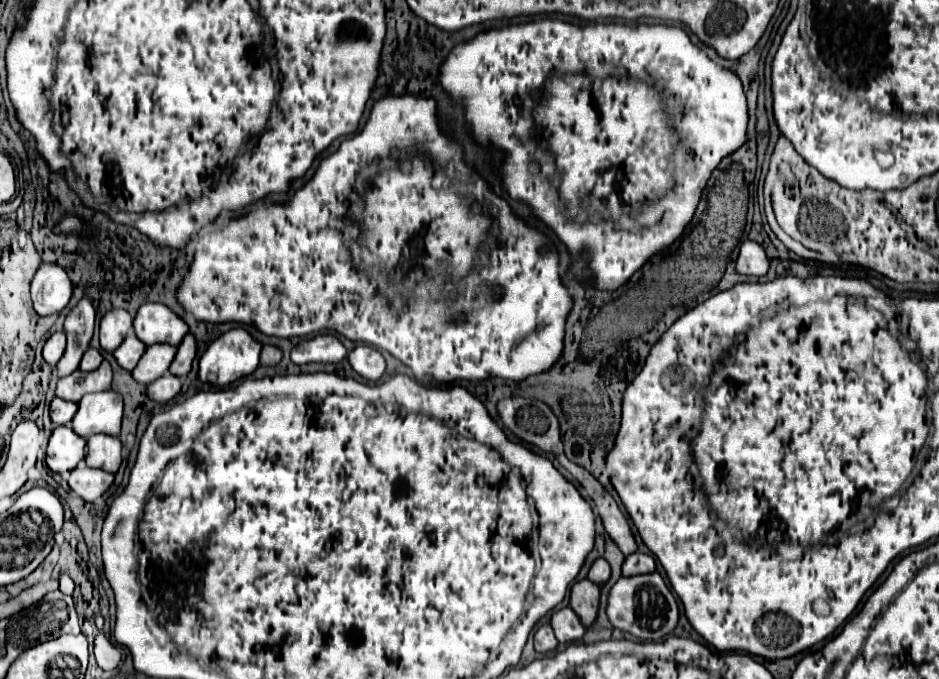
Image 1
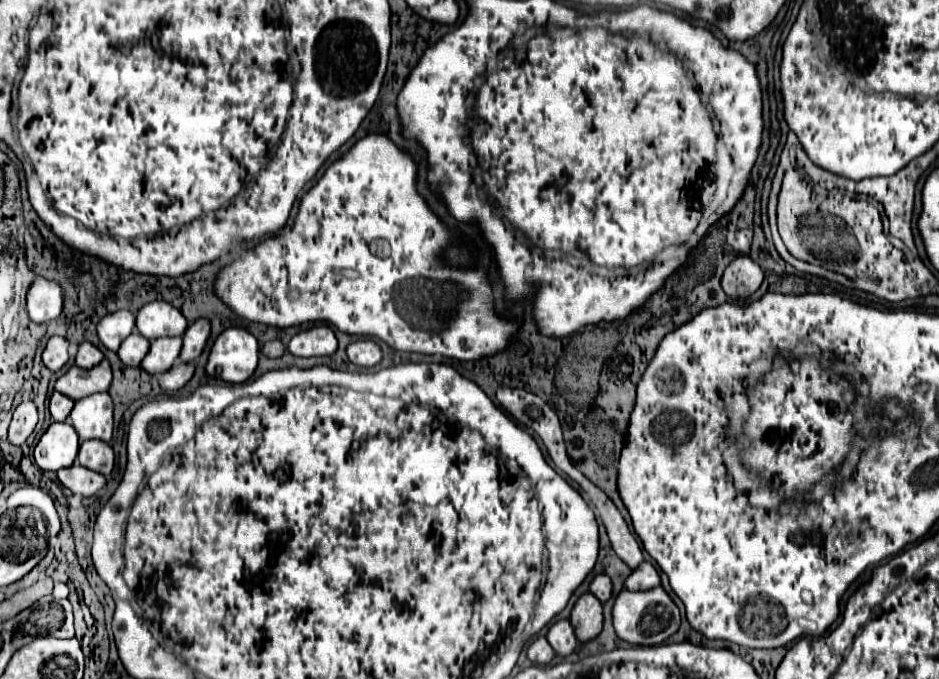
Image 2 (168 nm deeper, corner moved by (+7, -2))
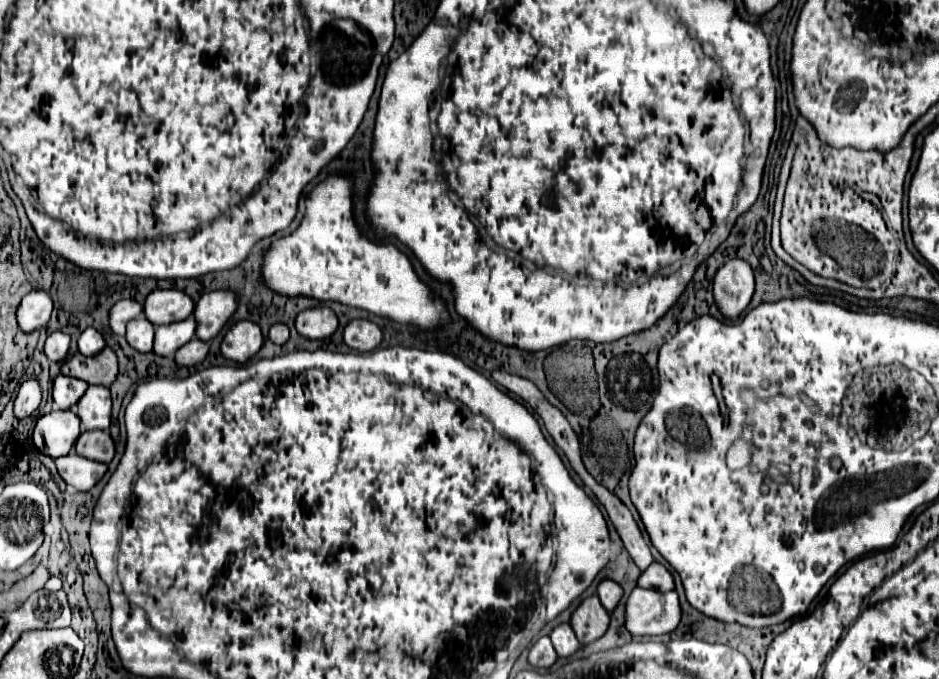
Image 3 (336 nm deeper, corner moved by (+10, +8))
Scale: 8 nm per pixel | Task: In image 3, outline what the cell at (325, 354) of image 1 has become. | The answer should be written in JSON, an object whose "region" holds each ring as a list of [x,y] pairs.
{"region":[[[328,306],[308,308],[296,316],[296,330],[306,338],[328,338],[336,332],[338,318]]]}

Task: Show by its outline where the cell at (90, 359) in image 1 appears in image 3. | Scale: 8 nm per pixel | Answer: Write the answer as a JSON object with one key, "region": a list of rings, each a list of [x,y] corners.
{"region":[[[86,328],[78,338],[78,348],[80,348],[80,354],[84,354],[84,356],[94,356],[104,346],[106,346],[106,342],[96,328]]]}

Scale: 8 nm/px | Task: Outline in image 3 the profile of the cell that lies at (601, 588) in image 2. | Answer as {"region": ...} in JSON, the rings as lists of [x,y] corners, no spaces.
{"region":[[[602,580],[600,586],[598,586],[598,596],[600,596],[602,606],[608,612],[612,612],[618,606],[620,598],[622,598],[622,588],[616,582],[612,582],[612,580]]]}

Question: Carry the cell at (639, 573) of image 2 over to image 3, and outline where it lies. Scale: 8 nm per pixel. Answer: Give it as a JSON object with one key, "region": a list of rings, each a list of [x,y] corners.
{"region":[[[654,562],[646,572],[642,572],[642,576],[638,580],[638,586],[640,588],[650,588],[650,590],[656,590],[656,592],[674,590],[672,574],[660,562]]]}

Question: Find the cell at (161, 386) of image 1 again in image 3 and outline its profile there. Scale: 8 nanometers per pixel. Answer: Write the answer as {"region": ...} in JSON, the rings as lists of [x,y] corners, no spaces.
{"region":[[[192,338],[188,344],[184,344],[178,352],[176,352],[176,362],[180,366],[194,366],[194,364],[200,364],[206,354],[210,350],[210,344],[208,342],[202,342],[198,338]]]}

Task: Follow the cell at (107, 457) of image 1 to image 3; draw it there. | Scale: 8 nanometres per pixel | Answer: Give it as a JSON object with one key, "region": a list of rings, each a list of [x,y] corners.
{"region":[[[90,430],[90,432],[82,432],[80,438],[76,440],[76,454],[96,460],[96,462],[104,462],[108,464],[114,458],[114,442],[110,432],[106,430]]]}

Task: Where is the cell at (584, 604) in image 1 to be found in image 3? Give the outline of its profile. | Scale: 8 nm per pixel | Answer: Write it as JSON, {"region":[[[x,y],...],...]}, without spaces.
{"region":[[[598,596],[586,598],[576,608],[576,612],[572,614],[572,620],[570,620],[572,630],[576,632],[576,638],[580,640],[582,646],[602,638],[606,634],[608,622],[610,622],[610,616],[608,616],[606,608],[600,604]]]}

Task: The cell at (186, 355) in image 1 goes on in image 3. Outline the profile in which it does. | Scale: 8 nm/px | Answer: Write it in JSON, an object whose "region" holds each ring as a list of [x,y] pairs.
{"region":[[[214,290],[202,294],[196,304],[194,318],[198,322],[196,338],[212,340],[238,308],[238,294],[232,290]]]}

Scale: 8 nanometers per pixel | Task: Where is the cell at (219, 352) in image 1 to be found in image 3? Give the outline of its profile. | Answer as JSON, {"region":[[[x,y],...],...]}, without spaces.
{"region":[[[242,320],[236,322],[228,334],[222,340],[222,354],[234,362],[248,362],[260,348],[262,348],[262,332],[260,326],[250,322],[250,320]]]}

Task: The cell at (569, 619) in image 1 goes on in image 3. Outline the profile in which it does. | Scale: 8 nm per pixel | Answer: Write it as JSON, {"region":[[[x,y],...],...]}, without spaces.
{"region":[[[560,624],[552,630],[550,634],[550,640],[554,644],[554,650],[558,652],[558,656],[562,658],[568,658],[572,654],[576,654],[580,650],[580,642],[572,630],[570,624]]]}

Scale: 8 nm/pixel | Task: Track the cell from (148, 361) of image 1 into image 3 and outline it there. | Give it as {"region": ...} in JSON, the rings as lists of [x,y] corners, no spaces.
{"region":[[[192,316],[186,320],[180,320],[178,324],[166,324],[156,328],[156,340],[154,340],[154,352],[158,356],[172,356],[180,346],[190,342],[196,332],[196,322]]]}

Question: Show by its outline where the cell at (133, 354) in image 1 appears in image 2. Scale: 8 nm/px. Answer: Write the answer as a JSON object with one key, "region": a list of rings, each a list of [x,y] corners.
{"region":[[[131,332],[123,342],[117,352],[119,360],[125,366],[139,366],[143,356],[149,352],[149,340],[143,338],[139,332]]]}

